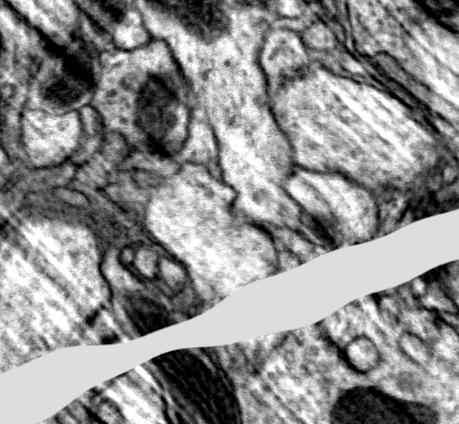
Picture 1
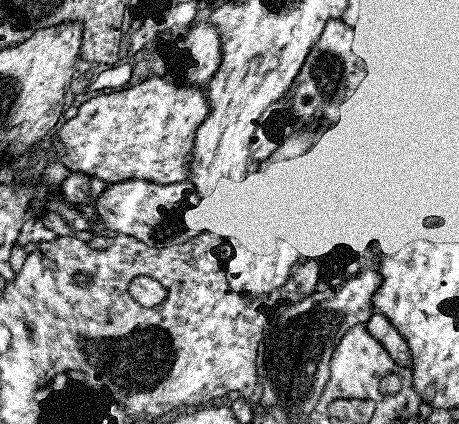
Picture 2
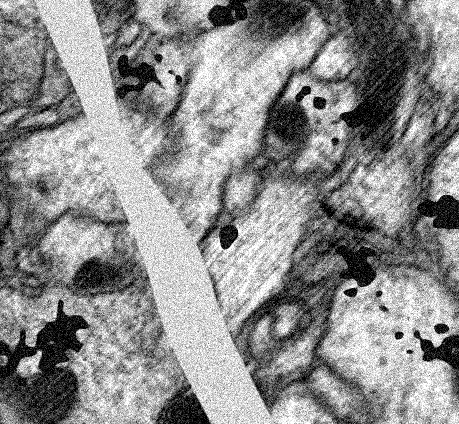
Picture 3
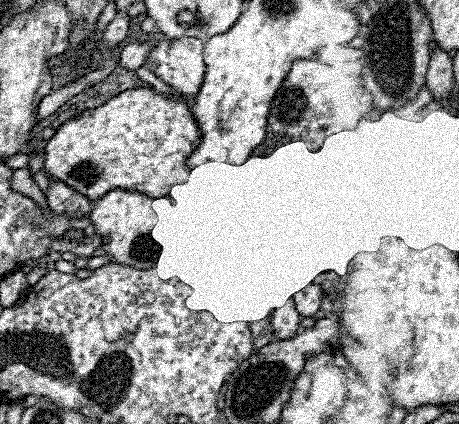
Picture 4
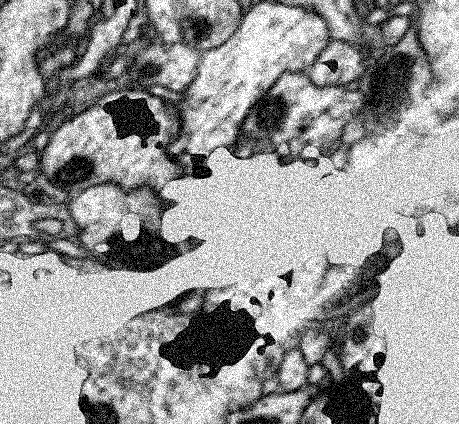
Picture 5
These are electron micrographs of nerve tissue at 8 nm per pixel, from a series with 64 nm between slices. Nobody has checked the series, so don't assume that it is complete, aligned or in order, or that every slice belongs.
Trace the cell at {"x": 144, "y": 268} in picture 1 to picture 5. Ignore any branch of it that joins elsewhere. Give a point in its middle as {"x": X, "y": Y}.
{"x": 315, "y": 344}

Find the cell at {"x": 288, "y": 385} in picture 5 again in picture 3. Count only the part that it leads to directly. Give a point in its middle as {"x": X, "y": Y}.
{"x": 261, "y": 336}

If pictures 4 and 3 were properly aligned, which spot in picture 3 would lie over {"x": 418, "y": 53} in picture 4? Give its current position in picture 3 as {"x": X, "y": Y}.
{"x": 410, "y": 93}

